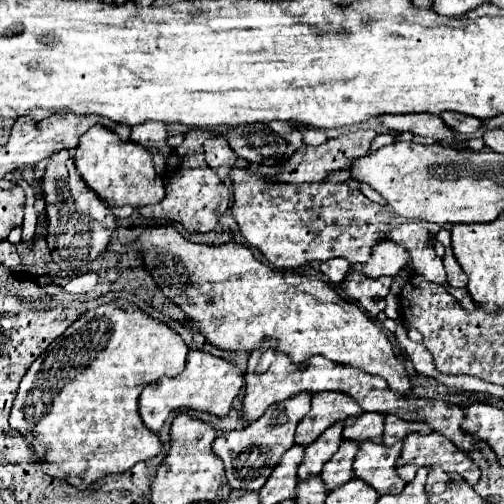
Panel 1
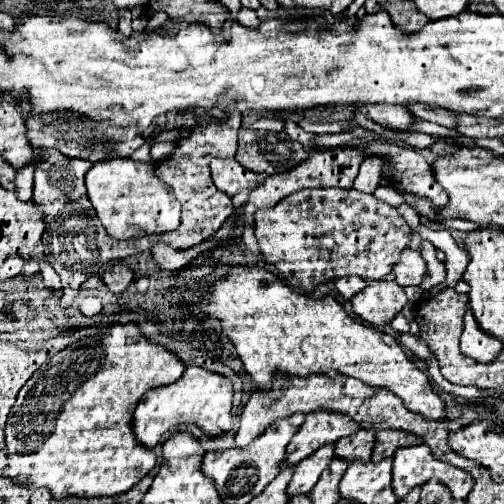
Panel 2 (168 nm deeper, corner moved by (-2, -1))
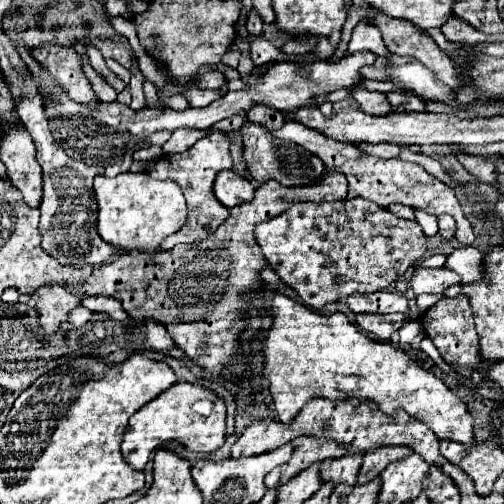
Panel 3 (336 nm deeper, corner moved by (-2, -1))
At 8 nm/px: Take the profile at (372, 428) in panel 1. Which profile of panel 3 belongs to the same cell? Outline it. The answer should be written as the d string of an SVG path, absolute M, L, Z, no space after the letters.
M364 452L362 456L342 456L338 460L324 460L320 464L320 476L322 480L332 480L332 482L348 482L348 484L356 484L356 476L358 476L358 468L362 464Z

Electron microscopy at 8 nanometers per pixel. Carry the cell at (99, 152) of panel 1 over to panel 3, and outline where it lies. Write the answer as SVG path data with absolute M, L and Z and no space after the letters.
M124 172L116 178L96 176L94 194L98 200L98 234L124 250L144 250L152 254L164 236L178 232L186 222L186 202L182 190L172 180L154 180L148 172Z

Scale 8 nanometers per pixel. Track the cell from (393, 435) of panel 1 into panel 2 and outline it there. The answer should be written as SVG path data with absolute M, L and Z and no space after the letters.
M378 432L372 452L372 462L392 458L398 448L418 446L418 444L422 444L422 440L418 440L418 436L410 436L408 432Z

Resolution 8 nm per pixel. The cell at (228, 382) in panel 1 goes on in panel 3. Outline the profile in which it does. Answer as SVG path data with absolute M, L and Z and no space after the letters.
M176 382L166 392L144 404L128 422L122 454L132 468L142 470L150 456L168 440L178 440L192 452L210 454L220 448L226 440L226 404L210 388L196 386L190 382Z

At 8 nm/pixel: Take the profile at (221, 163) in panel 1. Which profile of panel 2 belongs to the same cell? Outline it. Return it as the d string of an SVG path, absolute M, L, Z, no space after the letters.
M218 158L212 166L212 178L218 190L234 198L240 190L254 190L258 186L258 176L246 168L242 168L236 160Z

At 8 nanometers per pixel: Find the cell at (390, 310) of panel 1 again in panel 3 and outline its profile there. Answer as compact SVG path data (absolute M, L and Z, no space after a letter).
M420 320L404 322L404 326L398 330L398 338L400 338L400 344L418 346L422 342L422 338L424 338L424 328L422 328Z

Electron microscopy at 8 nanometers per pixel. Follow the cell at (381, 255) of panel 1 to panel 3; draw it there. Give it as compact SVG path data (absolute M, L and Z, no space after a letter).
M414 268L412 278L410 278L410 288L414 290L414 294L440 294L444 292L448 286L452 284L460 284L460 278L450 272L448 268Z

